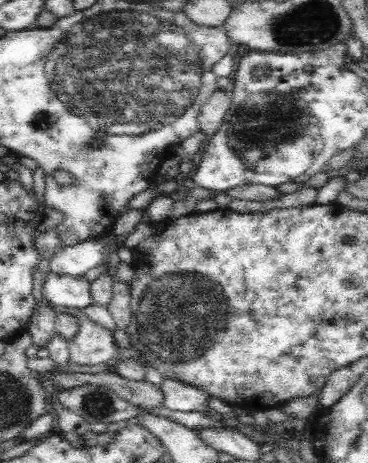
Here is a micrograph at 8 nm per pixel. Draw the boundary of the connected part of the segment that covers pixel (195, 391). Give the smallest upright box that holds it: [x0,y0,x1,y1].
[160,380,212,415]

